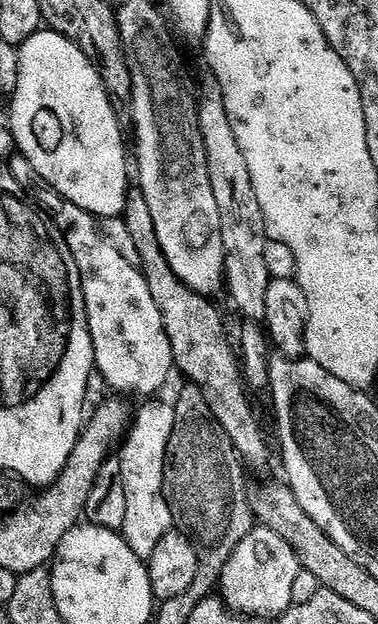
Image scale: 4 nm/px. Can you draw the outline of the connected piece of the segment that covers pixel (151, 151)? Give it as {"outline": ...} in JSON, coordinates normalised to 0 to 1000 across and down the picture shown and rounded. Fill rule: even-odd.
{"outline":[[[373,215],[373,223],[357,228],[362,239],[362,269],[368,272],[368,295],[373,298],[376,325],[397,337],[397,346],[415,349],[407,361],[421,361],[421,367],[410,370],[418,381],[418,391],[429,397],[431,410],[442,417],[442,423],[460,438],[466,447],[481,450],[495,462],[511,465],[526,474],[550,478],[593,466],[598,457],[598,429],[595,410],[601,394],[593,386],[571,386],[577,396],[577,412],[563,413],[561,402],[524,402],[511,394],[479,394],[468,388],[474,378],[463,378],[458,372],[458,356],[447,353],[442,333],[431,333],[431,298],[426,298],[426,282],[421,282],[421,240],[415,240],[415,215]]]}

